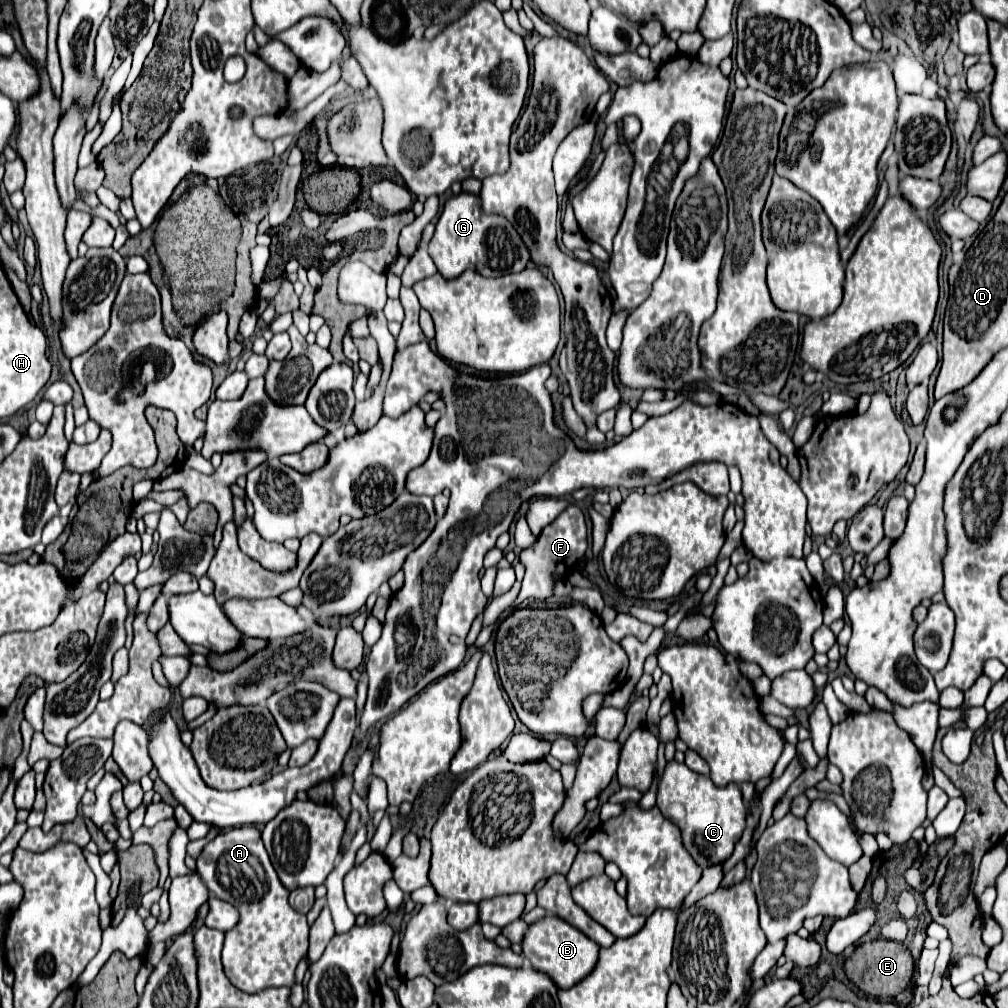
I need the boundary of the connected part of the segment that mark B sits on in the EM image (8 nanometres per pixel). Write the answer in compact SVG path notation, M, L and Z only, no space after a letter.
M545 916L543 920L529 926L523 940L523 954L529 958L535 970L541 970L553 978L559 988L573 988L579 980L587 978L593 972L593 964L597 962L599 946L581 934L575 926L569 926L565 920L557 916Z

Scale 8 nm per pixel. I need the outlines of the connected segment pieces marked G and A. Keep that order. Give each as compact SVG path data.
M461 192L445 202L443 214L437 222L435 234L427 246L429 256L433 258L439 274L443 278L455 278L467 268L477 270L479 260L489 262L489 276L503 276L511 272L521 272L529 262L529 252L521 242L515 228L495 214L485 214L477 194Z
M251 824L223 830L199 854L197 872L213 896L231 902L241 914L239 924L225 932L223 968L231 984L249 994L271 986L291 988L295 984L295 968L307 954L309 924L303 914L289 906L289 890L279 882L271 866L261 832Z

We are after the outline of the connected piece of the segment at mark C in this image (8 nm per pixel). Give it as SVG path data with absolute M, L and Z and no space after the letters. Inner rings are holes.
M669 762L659 784L657 806L665 812L667 806L673 802L685 806L687 814L683 820L677 822L677 826L683 836L683 846L693 856L693 860L701 868L723 864L733 854L735 844L741 840L743 830L747 828L747 806L741 798L739 784L733 782L725 788L719 788L713 784L711 778L697 776L685 764Z

